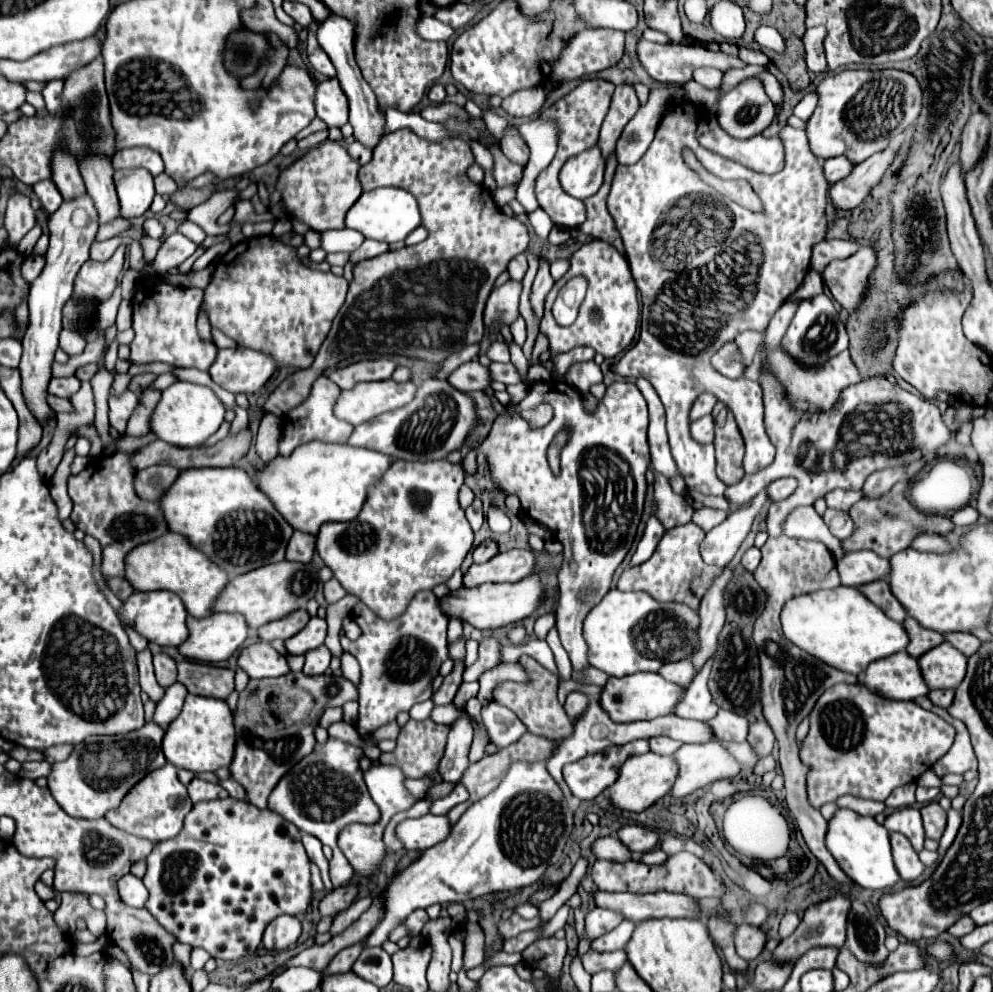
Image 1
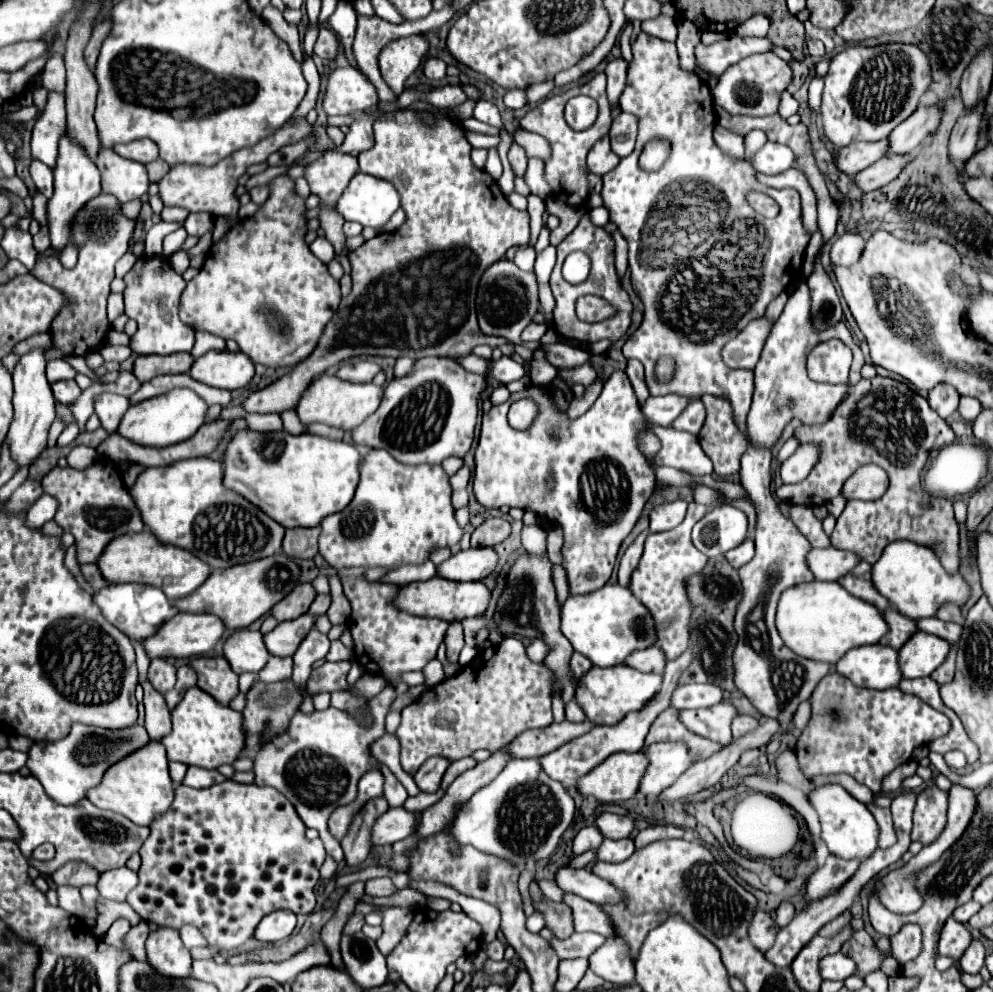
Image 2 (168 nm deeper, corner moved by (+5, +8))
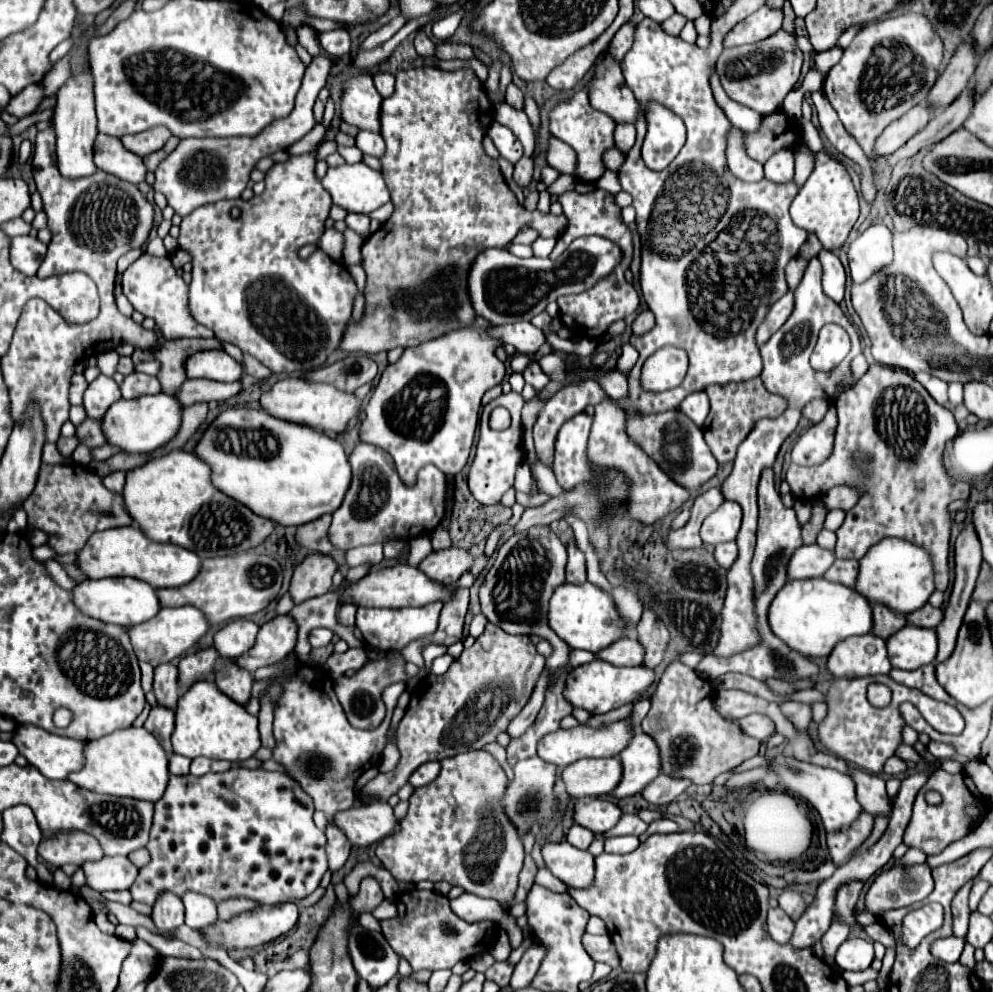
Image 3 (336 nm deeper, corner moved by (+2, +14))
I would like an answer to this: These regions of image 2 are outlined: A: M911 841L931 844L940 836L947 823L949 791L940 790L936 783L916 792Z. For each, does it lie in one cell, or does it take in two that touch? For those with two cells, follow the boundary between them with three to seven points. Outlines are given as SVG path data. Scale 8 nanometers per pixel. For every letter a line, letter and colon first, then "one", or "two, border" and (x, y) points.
A: one

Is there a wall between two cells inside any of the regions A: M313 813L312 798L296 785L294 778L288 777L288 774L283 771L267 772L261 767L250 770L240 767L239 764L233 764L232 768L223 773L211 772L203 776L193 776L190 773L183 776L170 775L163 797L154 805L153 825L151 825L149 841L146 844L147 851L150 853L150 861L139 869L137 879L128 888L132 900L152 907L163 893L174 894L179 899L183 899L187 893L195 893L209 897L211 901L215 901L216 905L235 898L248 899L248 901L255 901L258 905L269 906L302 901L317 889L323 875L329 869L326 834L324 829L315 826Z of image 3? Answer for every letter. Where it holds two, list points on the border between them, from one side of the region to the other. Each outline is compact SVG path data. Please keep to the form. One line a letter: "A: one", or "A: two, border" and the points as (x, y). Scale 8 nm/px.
A: one

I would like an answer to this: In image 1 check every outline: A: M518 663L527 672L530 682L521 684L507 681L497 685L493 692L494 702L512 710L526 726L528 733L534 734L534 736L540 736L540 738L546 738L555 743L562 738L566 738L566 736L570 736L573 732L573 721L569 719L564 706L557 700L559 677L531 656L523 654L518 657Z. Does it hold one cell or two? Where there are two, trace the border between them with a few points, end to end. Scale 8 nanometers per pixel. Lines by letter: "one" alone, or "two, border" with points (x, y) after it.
A: one

